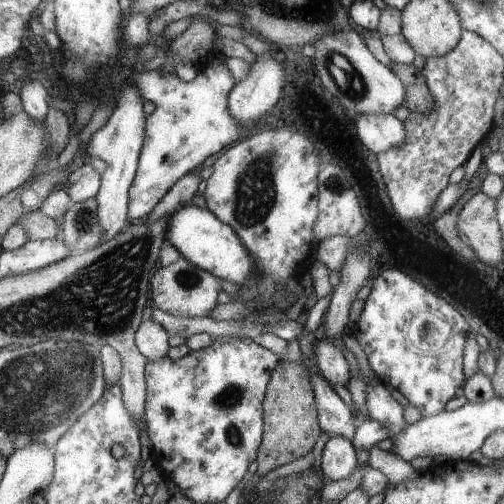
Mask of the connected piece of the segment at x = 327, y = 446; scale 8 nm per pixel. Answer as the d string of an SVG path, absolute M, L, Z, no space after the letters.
M345 436L325 438L318 453L317 467L330 481L342 481L356 470L358 458L353 442Z

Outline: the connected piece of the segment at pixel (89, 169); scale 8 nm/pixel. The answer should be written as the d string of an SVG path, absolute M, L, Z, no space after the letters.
M87 161L68 176L64 188L71 194L74 205L90 200L96 197L102 188L102 174Z

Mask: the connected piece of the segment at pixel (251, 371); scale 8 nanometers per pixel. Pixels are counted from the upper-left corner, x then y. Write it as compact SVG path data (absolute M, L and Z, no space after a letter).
M220 335L206 348L188 352L186 356L179 359L171 359L168 354L157 361L150 361L145 366L145 379L148 383L148 398L145 402L145 422L147 423L147 433L152 441L151 459L156 466L159 466L164 479L174 482L185 492L193 503L217 503L226 500L226 497L244 478L248 466L252 460L256 460L258 446L264 442L265 413L264 400L265 393L268 392L269 382L272 380L273 370L278 366L280 358L266 347L260 345L250 337L227 337Z

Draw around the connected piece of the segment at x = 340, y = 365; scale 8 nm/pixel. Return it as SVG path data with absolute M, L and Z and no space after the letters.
M326 337L316 340L313 352L317 360L317 368L328 382L344 386L350 376L350 368L343 352Z

